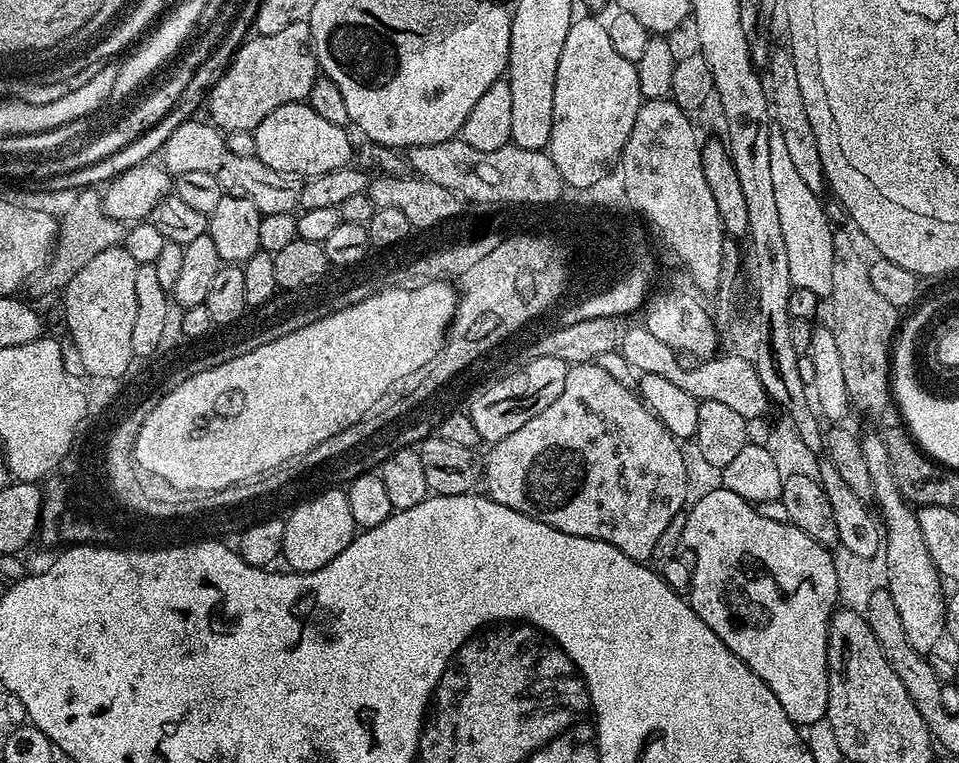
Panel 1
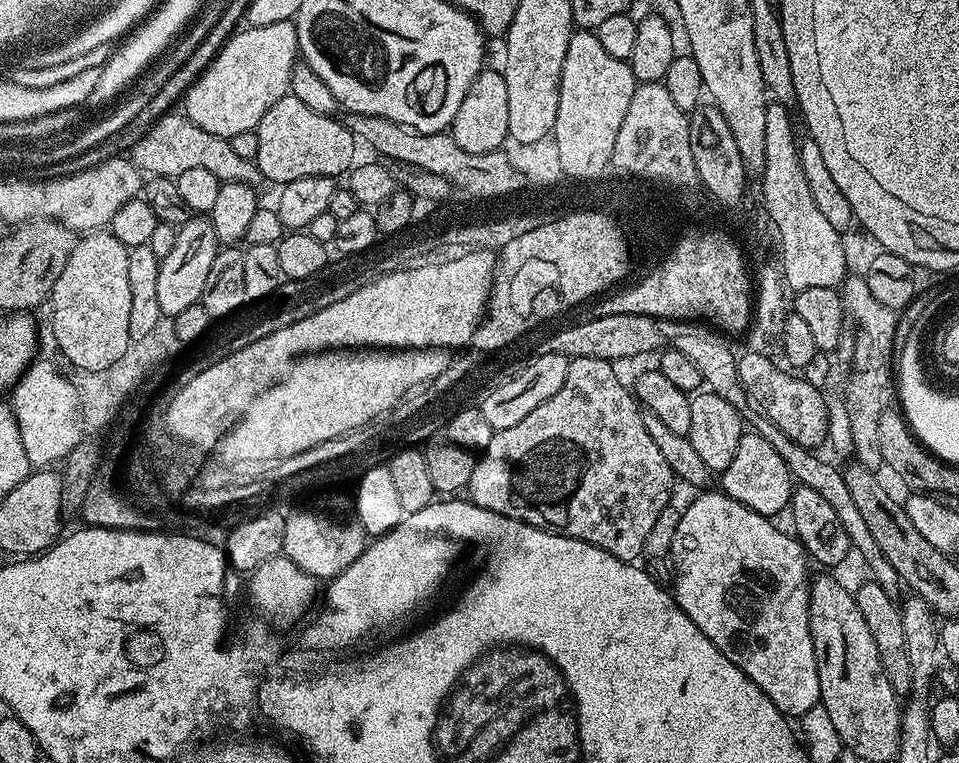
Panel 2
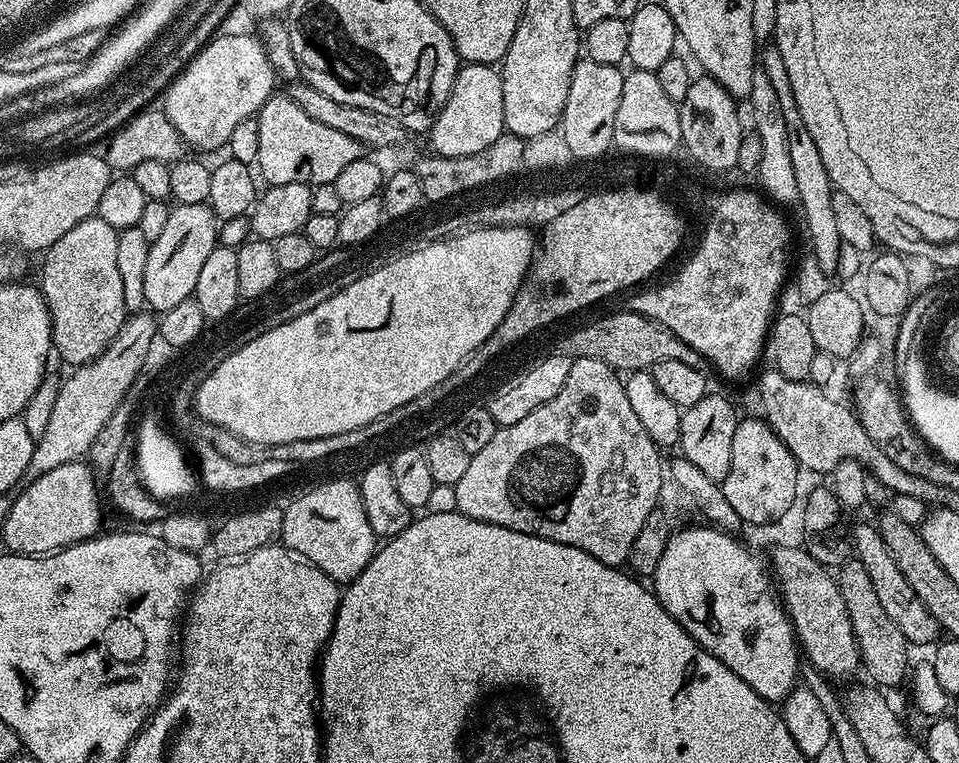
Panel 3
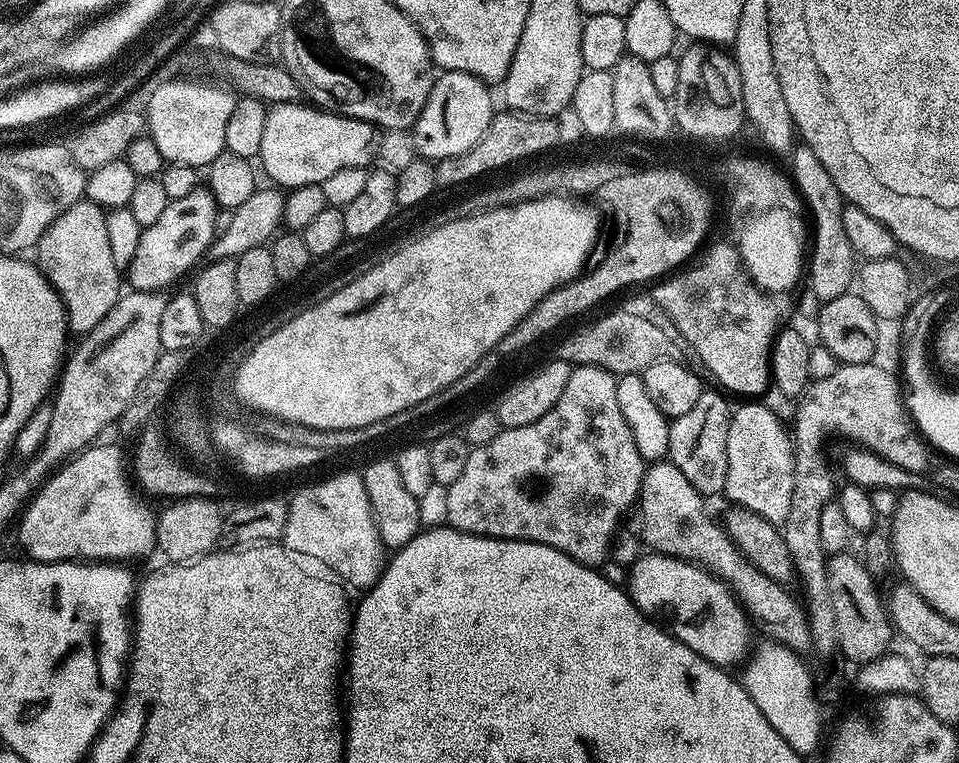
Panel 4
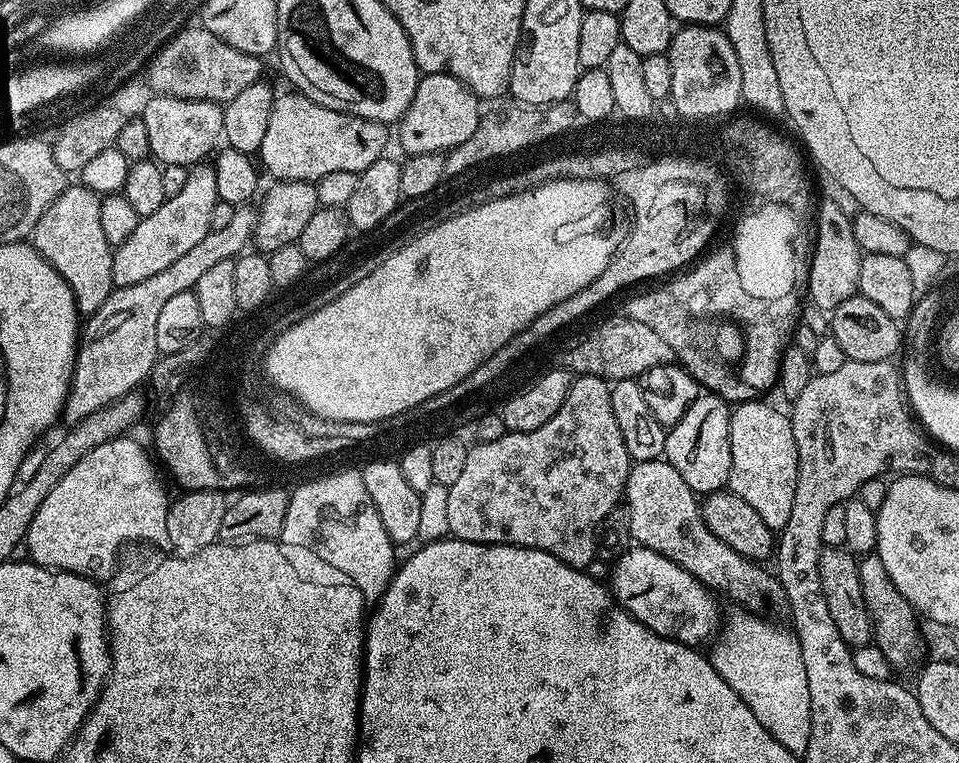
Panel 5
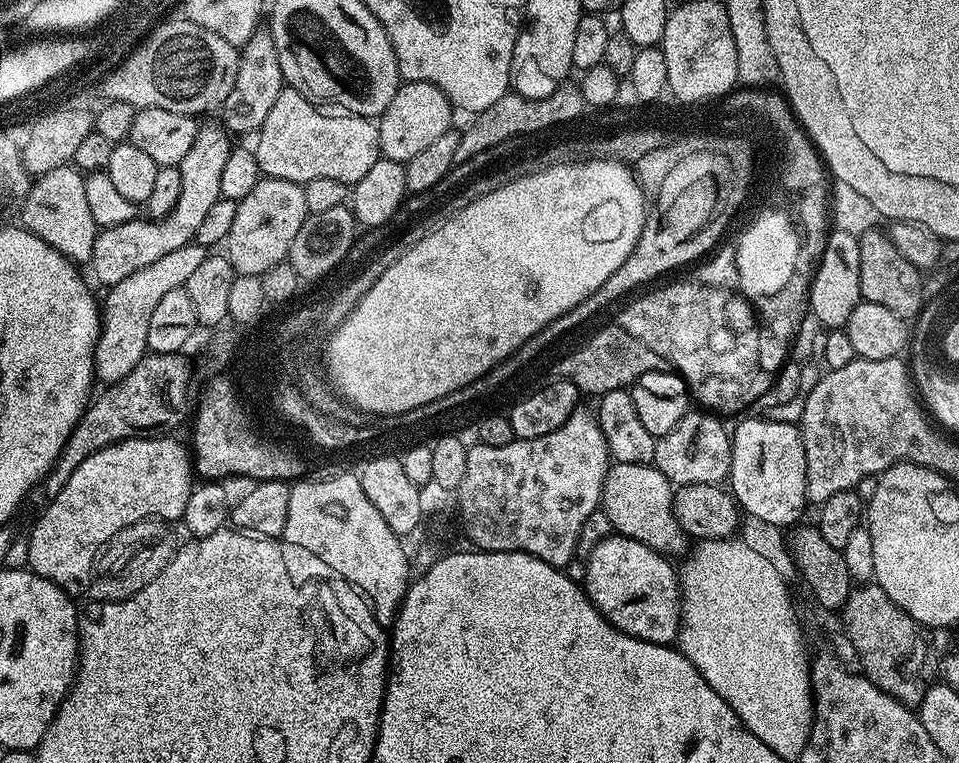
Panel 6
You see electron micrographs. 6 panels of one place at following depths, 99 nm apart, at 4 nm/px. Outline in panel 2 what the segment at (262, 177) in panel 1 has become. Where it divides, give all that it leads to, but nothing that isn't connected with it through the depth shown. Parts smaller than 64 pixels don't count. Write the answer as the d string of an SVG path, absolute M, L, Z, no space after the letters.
M173 110L167 112L149 132L136 141L130 149L132 164L141 174L176 177L186 170L210 170L221 182L242 182L253 186L261 183L262 177L255 160L242 158L235 152L231 139L214 134L206 134L202 126L194 126L190 118Z

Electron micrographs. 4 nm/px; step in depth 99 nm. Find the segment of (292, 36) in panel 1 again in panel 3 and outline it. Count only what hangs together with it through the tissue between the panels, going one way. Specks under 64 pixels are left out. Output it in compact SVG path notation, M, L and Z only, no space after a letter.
M218 34L205 44L162 97L162 111L189 149L201 148L204 152L223 149L234 126L253 119L274 95L272 87L278 84L276 71L264 53L264 45L255 35L224 35Z

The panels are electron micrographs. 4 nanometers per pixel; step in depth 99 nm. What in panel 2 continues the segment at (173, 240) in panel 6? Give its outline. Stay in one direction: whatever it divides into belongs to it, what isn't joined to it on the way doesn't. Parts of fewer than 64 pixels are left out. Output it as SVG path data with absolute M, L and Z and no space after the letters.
M196 214L176 229L174 246L170 254L160 258L158 270L158 306L161 317L173 317L182 314L182 310L199 304L202 290L206 287L206 274L214 263L214 254L218 250L218 241L214 234L211 219Z

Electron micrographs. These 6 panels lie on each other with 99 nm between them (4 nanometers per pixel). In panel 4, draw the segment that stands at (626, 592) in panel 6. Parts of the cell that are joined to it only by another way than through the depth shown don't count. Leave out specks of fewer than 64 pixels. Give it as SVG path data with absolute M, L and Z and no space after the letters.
M663 552L641 555L629 572L626 591L633 602L647 616L663 621L668 631L690 646L694 654L725 670L747 658L754 624L727 581L691 560L679 560Z

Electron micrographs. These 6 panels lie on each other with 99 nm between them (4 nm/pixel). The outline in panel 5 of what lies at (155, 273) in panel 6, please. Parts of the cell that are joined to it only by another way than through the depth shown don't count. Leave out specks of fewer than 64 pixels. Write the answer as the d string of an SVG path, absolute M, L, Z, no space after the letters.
M252 206L237 207L234 218L223 230L212 230L182 254L166 270L146 278L146 282L134 282L134 286L113 287L112 292L98 306L98 310L87 317L76 350L76 365L72 371L72 385L64 400L63 419L69 425L110 406L127 392L137 391L140 383L152 375L152 368L158 359L158 341L154 330L163 304L173 294L191 292L198 278L214 266L214 262L233 259L245 251L244 243L253 239L256 231L257 209Z

